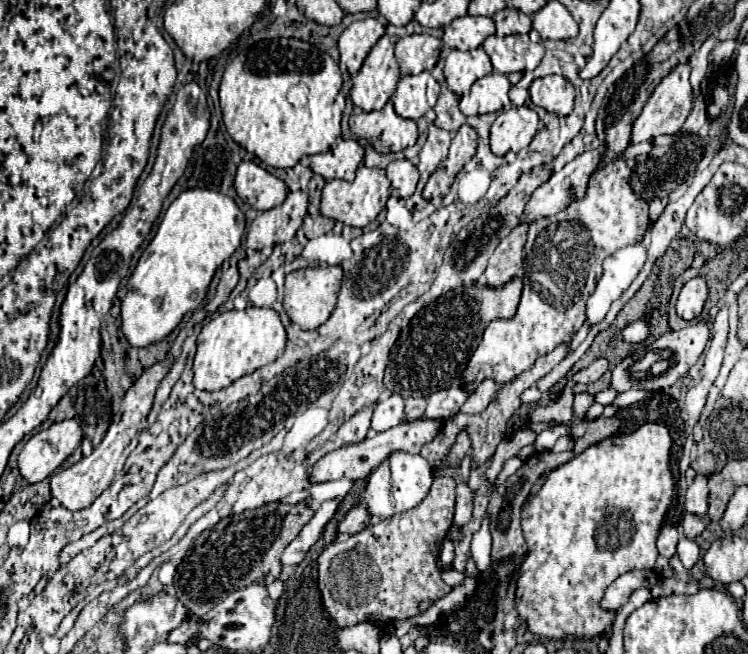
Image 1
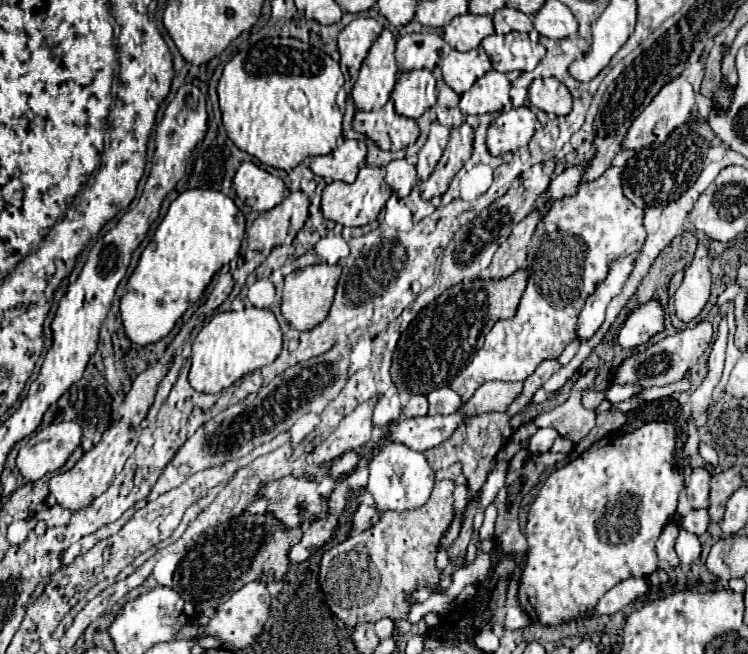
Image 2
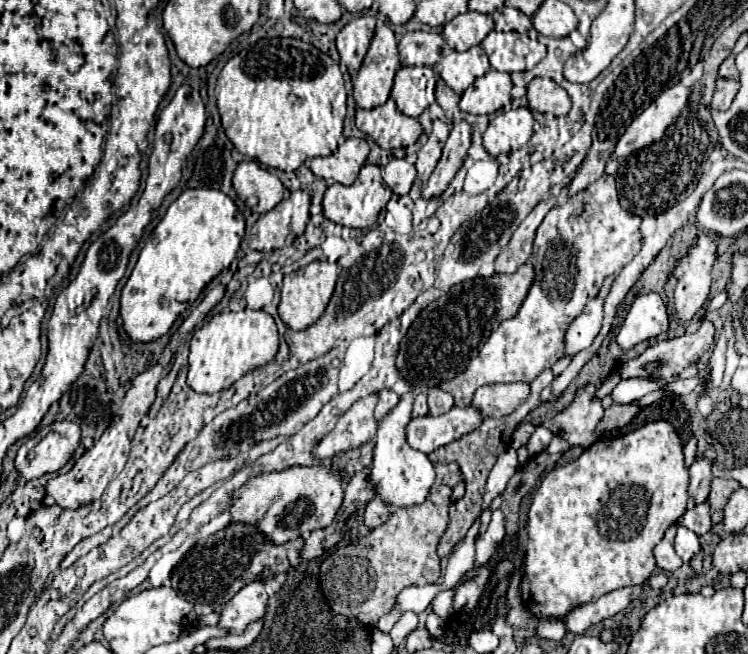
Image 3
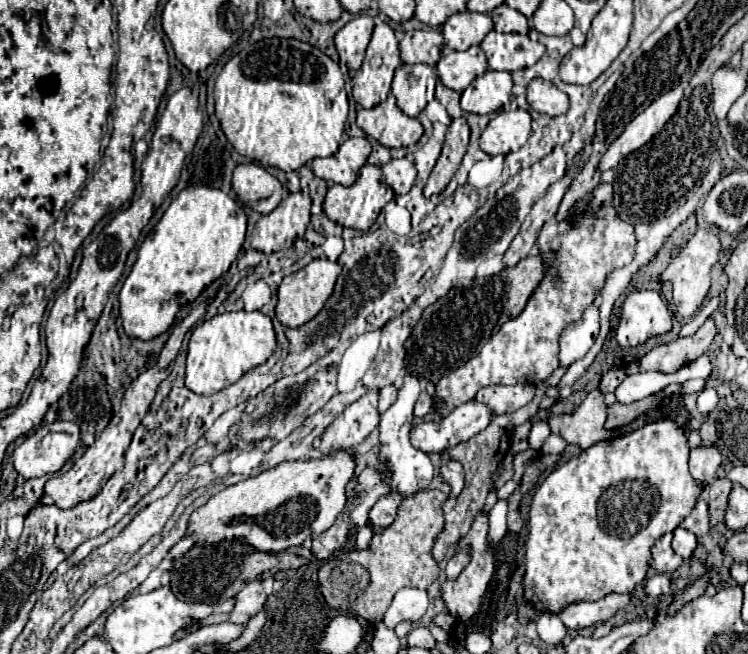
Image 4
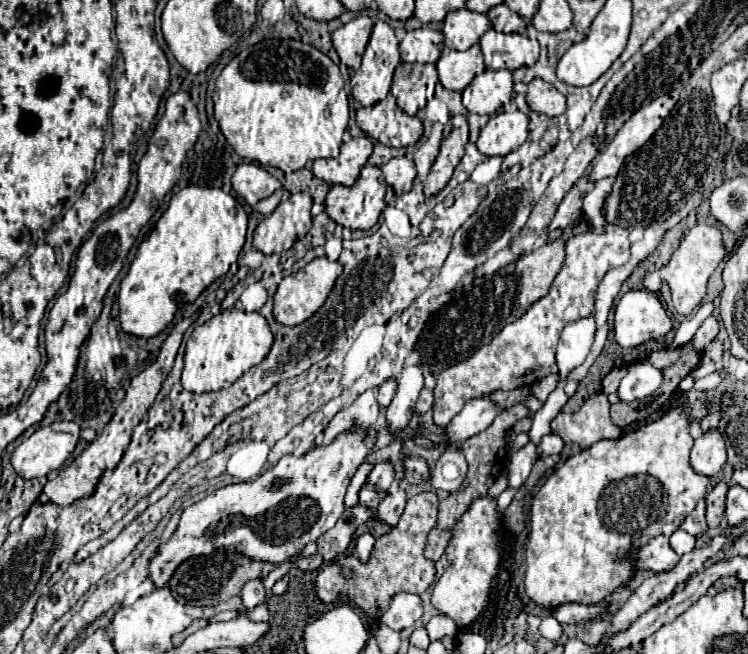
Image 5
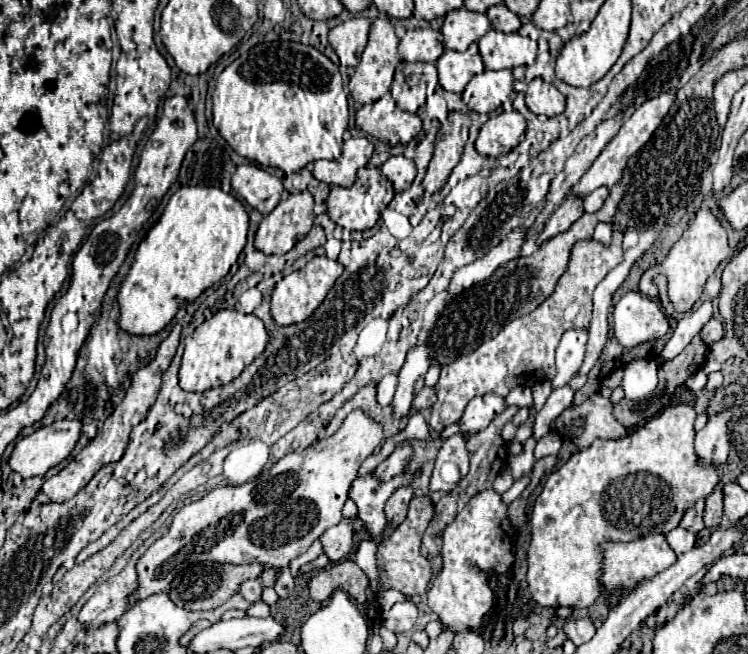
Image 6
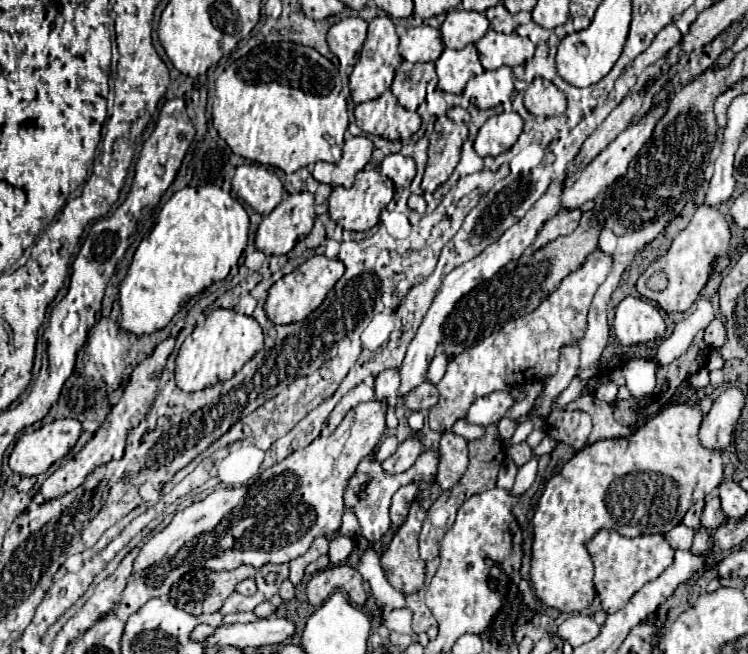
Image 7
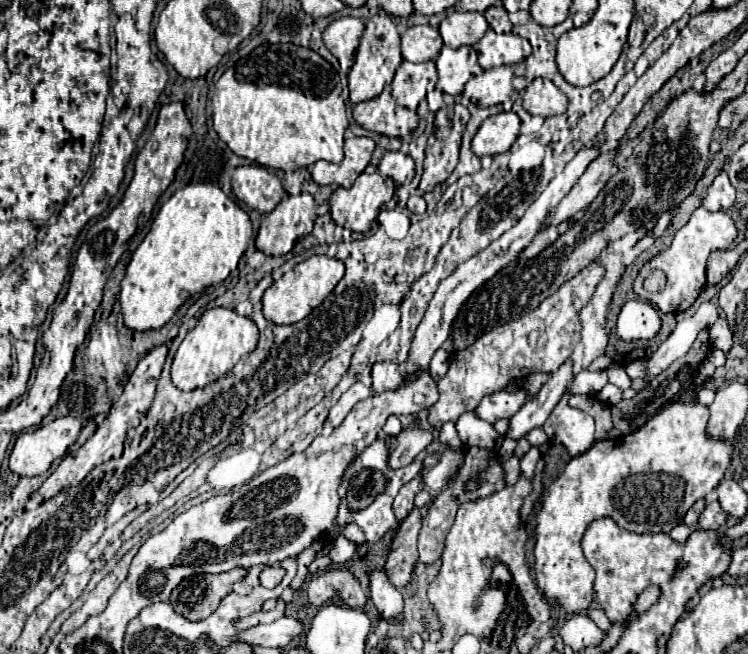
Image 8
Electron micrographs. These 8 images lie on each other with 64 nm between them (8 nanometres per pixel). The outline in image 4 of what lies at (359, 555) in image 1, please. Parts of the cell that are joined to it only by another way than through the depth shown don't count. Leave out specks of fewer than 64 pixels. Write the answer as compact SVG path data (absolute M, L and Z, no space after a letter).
M424 490L424 494L416 494L416 498L406 498L400 502L394 522L380 534L374 534L368 548L336 552L326 564L322 564L318 580L328 606L354 612L368 622L380 622L394 598L396 580L398 590L404 586L426 590L440 574L438 562L432 558L432 546L444 528L442 504L446 498L448 496L442 490Z

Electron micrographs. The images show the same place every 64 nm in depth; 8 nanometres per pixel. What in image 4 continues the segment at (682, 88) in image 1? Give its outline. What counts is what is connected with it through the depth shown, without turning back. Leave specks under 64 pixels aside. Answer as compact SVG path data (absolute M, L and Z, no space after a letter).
M676 86L666 94L662 94L660 98L656 98L644 112L640 112L624 128L624 132L616 138L616 142L612 142L612 146L600 160L600 170L604 172L608 168L616 168L620 158L626 158L630 152L642 148L646 142L656 138L660 130L666 126L666 122L676 114L682 96L684 96L682 86Z

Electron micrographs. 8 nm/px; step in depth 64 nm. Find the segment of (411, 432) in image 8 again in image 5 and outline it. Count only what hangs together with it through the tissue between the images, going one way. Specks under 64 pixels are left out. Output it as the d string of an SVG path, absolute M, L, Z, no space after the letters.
M388 462L376 464L376 466L372 468L372 472L368 474L368 478L366 478L366 482L368 482L370 486L374 486L376 492L388 492L392 480L394 480L394 468L392 468L392 464L388 464Z

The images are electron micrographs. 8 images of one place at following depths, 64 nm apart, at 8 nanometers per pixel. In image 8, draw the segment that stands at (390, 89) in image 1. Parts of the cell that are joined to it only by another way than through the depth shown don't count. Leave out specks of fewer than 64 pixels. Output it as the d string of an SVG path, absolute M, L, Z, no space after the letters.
M376 14L366 22L366 30L360 42L360 48L356 52L356 62L348 74L348 88L350 88L350 100L352 104L372 100L376 98L386 84L392 82L396 68L402 64L400 54L400 34L396 32L394 22L388 14Z

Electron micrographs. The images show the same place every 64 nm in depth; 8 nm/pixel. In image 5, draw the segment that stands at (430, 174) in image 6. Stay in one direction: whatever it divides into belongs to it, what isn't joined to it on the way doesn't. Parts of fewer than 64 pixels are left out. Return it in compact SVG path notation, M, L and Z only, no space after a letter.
M452 116L444 126L444 140L440 146L440 154L430 170L430 176L424 182L424 194L438 194L452 178L454 168L464 156L464 146L468 144L468 122L466 116Z

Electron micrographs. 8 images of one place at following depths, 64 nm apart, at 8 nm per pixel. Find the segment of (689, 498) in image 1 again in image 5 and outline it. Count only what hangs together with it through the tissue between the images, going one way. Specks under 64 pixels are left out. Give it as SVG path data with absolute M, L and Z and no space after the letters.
M710 430L708 434L702 434L694 442L690 454L690 466L694 468L694 472L704 474L708 478L716 478L724 462L726 462L726 446L718 430Z

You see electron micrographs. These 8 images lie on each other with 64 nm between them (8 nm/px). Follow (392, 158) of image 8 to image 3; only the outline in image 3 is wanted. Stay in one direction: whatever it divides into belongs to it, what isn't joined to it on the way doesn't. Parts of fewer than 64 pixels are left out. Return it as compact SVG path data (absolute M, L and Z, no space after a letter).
M406 158L402 160L392 160L386 168L384 168L384 182L390 186L390 190L398 196L404 196L410 192L412 182L416 178L416 168L412 162L408 162Z

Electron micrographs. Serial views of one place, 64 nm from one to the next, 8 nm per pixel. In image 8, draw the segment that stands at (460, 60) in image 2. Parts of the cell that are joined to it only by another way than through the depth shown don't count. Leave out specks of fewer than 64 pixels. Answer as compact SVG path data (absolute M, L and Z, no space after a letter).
M444 46L440 56L436 58L438 68L438 84L436 88L446 94L462 94L464 84L482 72L478 64L478 54L472 46L462 48L448 48Z

